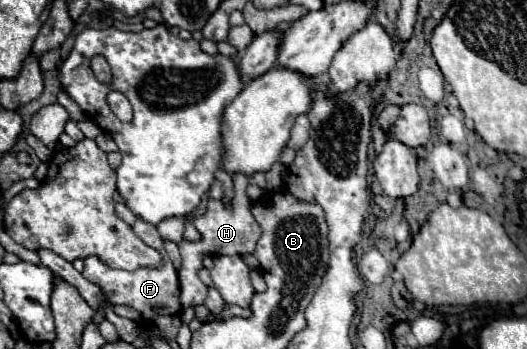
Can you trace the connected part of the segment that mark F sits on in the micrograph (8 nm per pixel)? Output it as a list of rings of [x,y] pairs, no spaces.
[[[138,219],[136,225],[134,225],[134,233],[148,247],[156,249],[162,255],[162,261],[164,261],[162,267],[158,267],[158,269],[154,269],[154,267],[138,267],[136,271],[120,271],[120,269],[104,267],[104,263],[100,263],[100,259],[88,257],[84,261],[82,275],[88,281],[104,287],[104,291],[108,293],[108,297],[112,299],[114,305],[130,305],[130,307],[138,309],[142,313],[140,325],[150,327],[158,315],[178,315],[180,313],[180,285],[178,285],[178,275],[176,275],[176,271],[172,267],[172,261],[170,261],[168,253],[164,251],[164,243],[162,243],[156,227],[152,227],[150,223],[144,223],[142,219]]]

